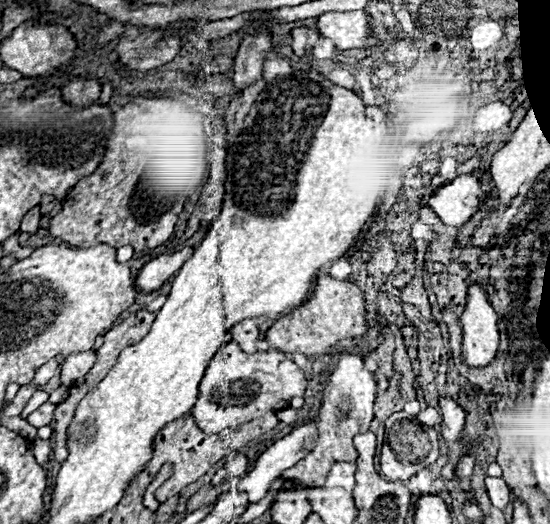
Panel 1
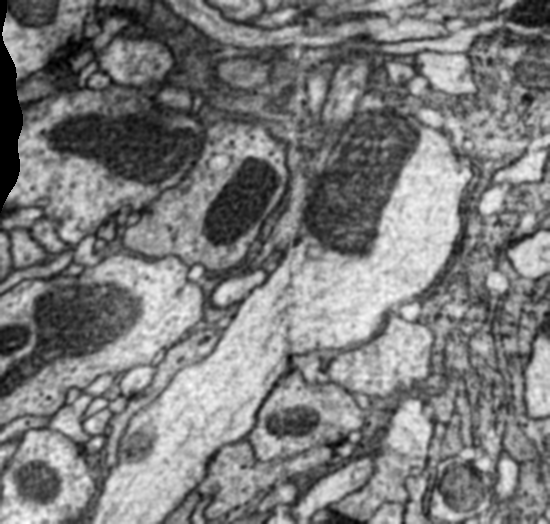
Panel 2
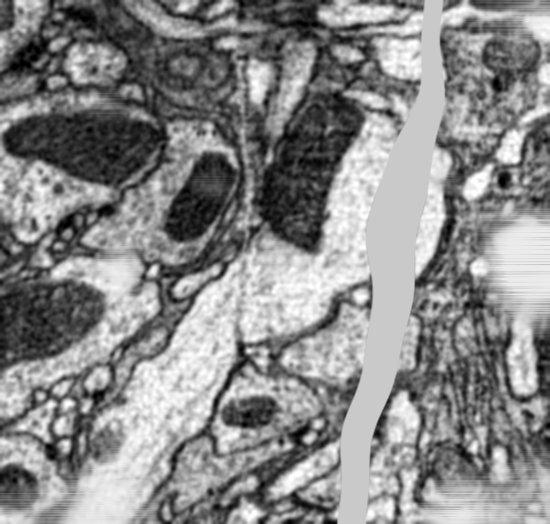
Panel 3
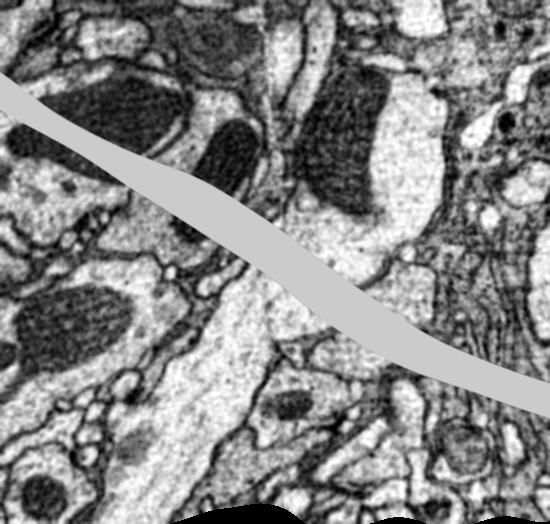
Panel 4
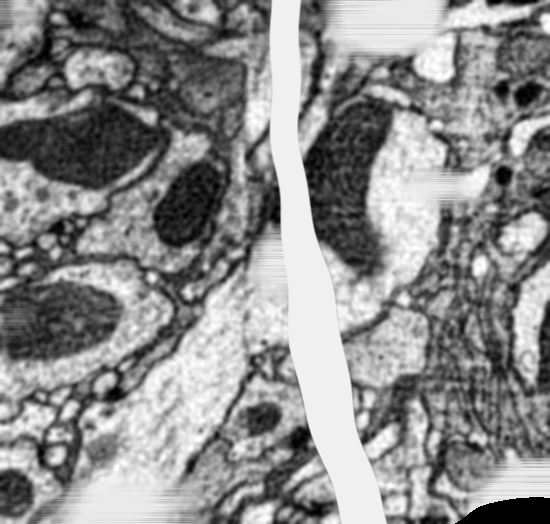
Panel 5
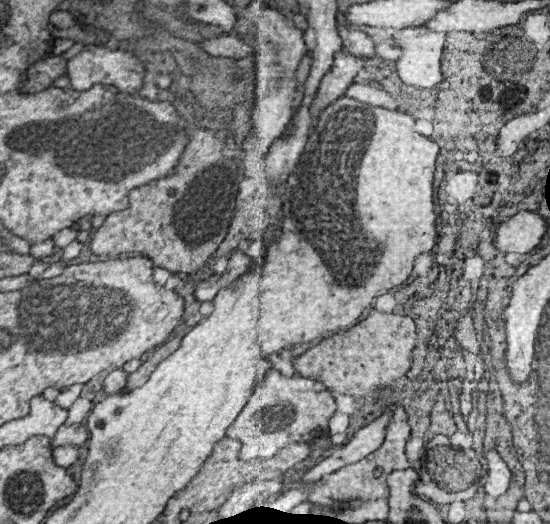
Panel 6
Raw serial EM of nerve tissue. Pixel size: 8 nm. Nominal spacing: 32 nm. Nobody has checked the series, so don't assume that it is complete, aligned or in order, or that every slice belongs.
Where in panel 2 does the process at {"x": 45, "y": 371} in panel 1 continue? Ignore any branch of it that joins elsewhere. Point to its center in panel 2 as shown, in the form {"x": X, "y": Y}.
{"x": 105, "y": 382}

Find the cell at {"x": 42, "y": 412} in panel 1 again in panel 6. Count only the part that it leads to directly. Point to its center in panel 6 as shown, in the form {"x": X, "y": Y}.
{"x": 77, "y": 435}

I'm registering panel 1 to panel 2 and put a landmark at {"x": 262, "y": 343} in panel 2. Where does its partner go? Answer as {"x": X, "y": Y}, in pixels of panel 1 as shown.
{"x": 197, "y": 318}

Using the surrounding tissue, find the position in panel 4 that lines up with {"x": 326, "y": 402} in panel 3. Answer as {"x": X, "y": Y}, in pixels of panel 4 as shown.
{"x": 358, "y": 393}

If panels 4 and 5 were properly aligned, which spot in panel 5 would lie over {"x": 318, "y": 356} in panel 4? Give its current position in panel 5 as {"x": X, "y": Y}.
{"x": 286, "y": 367}

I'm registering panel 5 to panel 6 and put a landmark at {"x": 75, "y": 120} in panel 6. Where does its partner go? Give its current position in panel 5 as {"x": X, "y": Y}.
{"x": 64, "y": 122}

